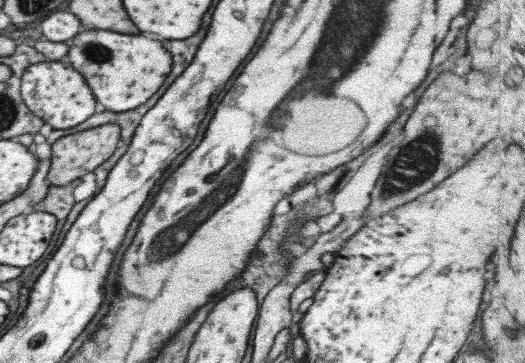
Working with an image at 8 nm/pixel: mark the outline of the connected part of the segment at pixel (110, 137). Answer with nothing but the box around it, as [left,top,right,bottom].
[47,124,121,186]

